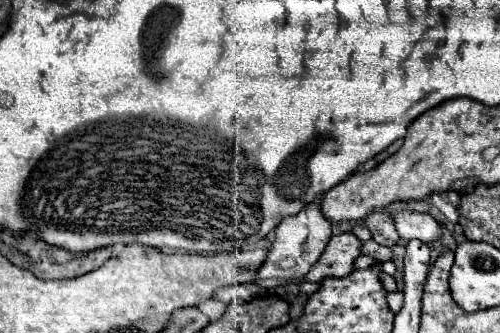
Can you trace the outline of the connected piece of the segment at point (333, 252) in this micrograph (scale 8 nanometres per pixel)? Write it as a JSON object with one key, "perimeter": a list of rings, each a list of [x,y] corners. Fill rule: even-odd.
{"perimeter":[[[335,234],[331,236],[327,248],[323,250],[321,258],[313,264],[307,272],[305,282],[319,282],[321,278],[343,278],[355,270],[355,258],[361,256],[361,240],[351,234]]]}

